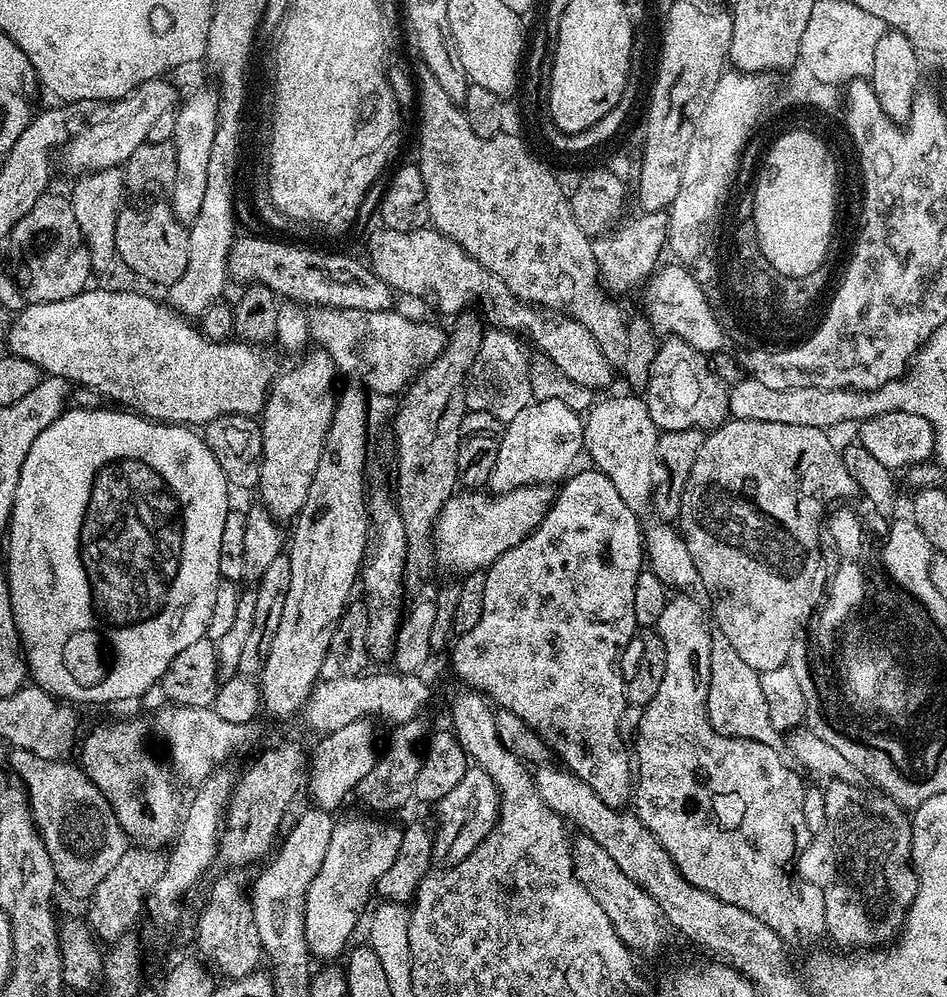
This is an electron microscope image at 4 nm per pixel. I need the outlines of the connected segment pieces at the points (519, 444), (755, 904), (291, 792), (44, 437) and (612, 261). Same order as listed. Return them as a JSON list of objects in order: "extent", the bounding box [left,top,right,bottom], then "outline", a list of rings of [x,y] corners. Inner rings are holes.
[{"extent":[487,400,585,493],"outline":[[[536,400],[522,410],[503,429],[498,458],[487,487],[493,493],[509,492],[527,484],[560,482],[569,475],[572,463],[585,451],[584,425],[581,413],[558,400]]]},{"extent":[634,595,826,942],"outline":[[[673,595],[662,610],[662,618],[658,618],[658,622],[654,626],[655,631],[659,632],[662,642],[666,646],[666,674],[662,677],[662,686],[658,686],[658,694],[654,694],[654,698],[650,698],[650,702],[643,705],[640,725],[634,736],[637,740],[636,752],[634,748],[636,759],[634,764],[634,804],[636,800],[634,812],[640,817],[642,823],[649,828],[650,834],[656,833],[657,836],[660,836],[661,846],[665,848],[667,853],[672,852],[672,855],[676,856],[676,860],[679,860],[680,866],[684,868],[684,875],[691,876],[692,880],[697,882],[697,887],[710,893],[713,891],[720,892],[726,903],[749,911],[759,921],[764,922],[774,934],[780,936],[784,942],[808,940],[820,935],[823,937],[826,932],[824,927],[826,910],[824,909],[822,890],[818,890],[818,886],[797,878],[792,869],[798,853],[810,839],[810,833],[806,828],[806,819],[803,818],[803,796],[806,784],[800,781],[801,773],[787,759],[784,761],[779,756],[781,753],[777,749],[763,745],[762,742],[750,741],[742,737],[724,737],[711,728],[705,713],[706,678],[710,676],[710,620],[709,617],[708,620],[704,617],[703,606],[692,596],[695,595]]]},{"extent":[217,740,308,862],"outline":[[[284,740],[268,749],[266,749],[242,774],[238,776],[233,790],[230,794],[228,811],[232,813],[231,831],[229,835],[220,835],[217,845],[217,853],[221,862],[236,859],[240,860],[243,856],[247,857],[255,850],[271,849],[268,840],[276,840],[272,835],[273,828],[278,827],[276,822],[284,822],[286,810],[291,804],[294,796],[297,794],[300,786],[305,785],[308,774],[308,756],[303,752],[300,743],[294,740]]]},{"extent":[6,407,230,704],"outline":[[[115,407],[71,408],[61,412],[57,420],[50,422],[50,426],[34,438],[34,446],[30,446],[26,462],[22,462],[22,474],[12,499],[12,519],[6,529],[8,593],[16,635],[34,684],[55,697],[66,696],[70,702],[81,700],[84,704],[108,704],[111,700],[132,700],[142,695],[152,683],[155,685],[161,679],[177,654],[209,635],[208,623],[216,612],[216,595],[222,585],[218,553],[226,514],[230,511],[230,485],[203,435],[196,433],[195,436],[191,427],[150,420],[135,411],[117,410]]]},{"extent":[599,212,668,293],"outline":[[[644,212],[639,215],[629,224],[621,223],[607,237],[609,240],[605,242],[604,249],[599,249],[599,279],[609,293],[630,291],[639,280],[645,281],[655,273],[661,263],[660,251],[665,251],[668,238],[668,212]]]}]

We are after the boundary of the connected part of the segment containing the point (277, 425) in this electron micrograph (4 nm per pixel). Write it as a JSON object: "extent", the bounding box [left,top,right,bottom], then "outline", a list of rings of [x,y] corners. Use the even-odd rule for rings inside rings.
{"extent":[258,347,338,522],"outline":[[[321,347],[309,349],[295,364],[292,370],[280,375],[273,381],[268,397],[264,403],[262,419],[259,421],[262,434],[262,474],[258,485],[258,493],[264,501],[263,507],[277,522],[295,521],[306,502],[306,494],[310,494],[310,482],[314,482],[314,470],[318,470],[318,458],[322,458],[322,450],[326,442],[326,434],[330,430],[330,422],[336,409],[336,385],[338,369],[333,358]]]}

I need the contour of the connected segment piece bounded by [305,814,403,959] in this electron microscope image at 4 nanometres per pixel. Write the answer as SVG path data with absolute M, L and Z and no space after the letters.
M352 814L335 821L326 860L307 891L305 938L309 953L317 959L332 958L345 951L345 941L356 926L369 892L371 894L382 874L390 868L401 846L403 829L400 826L378 816L364 815L368 816Z

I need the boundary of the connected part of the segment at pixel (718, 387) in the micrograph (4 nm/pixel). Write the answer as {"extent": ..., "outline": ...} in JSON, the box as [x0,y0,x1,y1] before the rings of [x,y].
{"extent":[642,338,729,432],"outline":[[[668,338],[657,350],[657,356],[650,366],[649,382],[642,391],[650,418],[658,429],[665,432],[699,428],[719,428],[729,419],[729,385],[721,380],[713,368],[713,361],[705,353],[679,338]]]}

